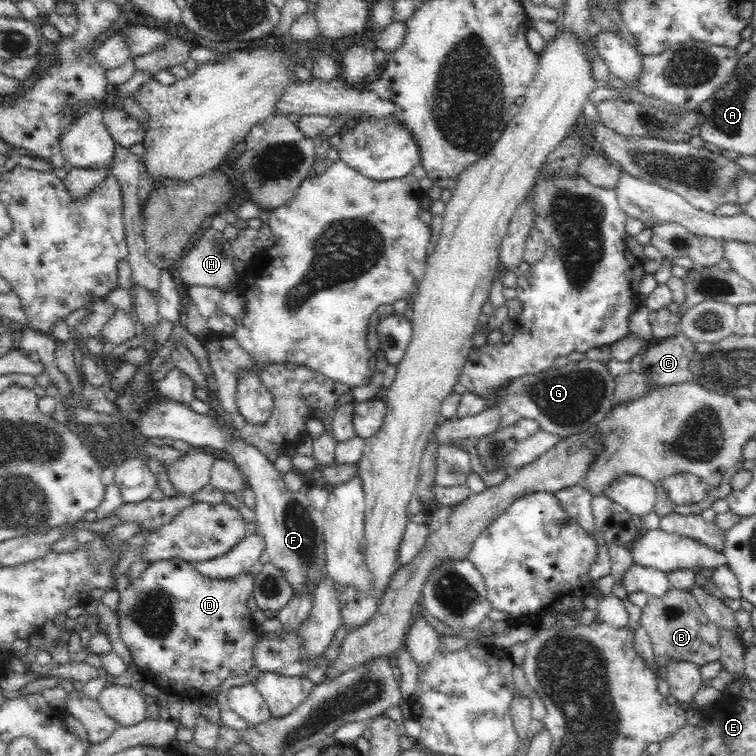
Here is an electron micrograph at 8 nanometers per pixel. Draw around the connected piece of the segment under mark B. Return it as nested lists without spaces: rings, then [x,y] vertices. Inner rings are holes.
[[[671,587],[662,599],[649,596],[648,604],[642,608],[639,622],[647,632],[660,677],[666,676],[668,662],[685,660],[701,667],[708,662],[716,662],[721,655],[720,635],[717,624],[707,616],[690,591]]]

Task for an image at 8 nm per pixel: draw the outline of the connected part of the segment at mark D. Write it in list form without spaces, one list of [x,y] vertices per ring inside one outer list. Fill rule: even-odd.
[[[180,557],[149,563],[138,578],[119,592],[120,610],[117,613],[121,638],[145,680],[182,697],[189,692],[206,694],[217,690],[226,678],[250,670],[255,665],[254,648],[259,638],[258,624],[247,607],[248,599],[253,596],[254,581],[251,573],[224,580],[208,578]]]

